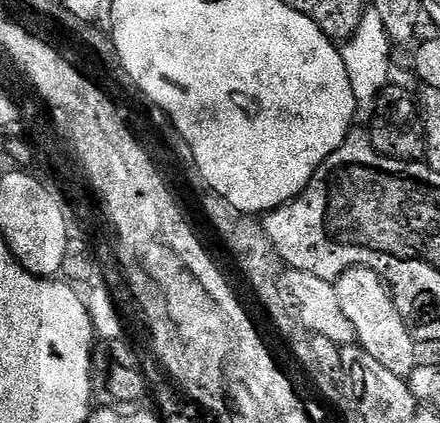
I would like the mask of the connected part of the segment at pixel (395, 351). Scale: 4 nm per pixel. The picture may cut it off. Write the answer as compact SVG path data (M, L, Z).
M350 267L336 280L336 286L340 309L344 309L344 315L352 321L357 346L362 346L369 358L380 361L391 373L410 376L420 363L418 347L410 336L411 324L398 312L385 279L367 267Z

